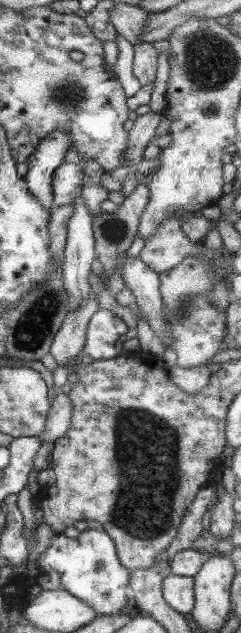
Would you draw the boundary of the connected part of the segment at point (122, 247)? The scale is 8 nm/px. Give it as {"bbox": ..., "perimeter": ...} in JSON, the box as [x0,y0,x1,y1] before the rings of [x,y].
{"bbox":[93,185,149,273],"perimeter":[[[138,185],[134,192],[125,197],[114,213],[103,212],[93,220],[93,234],[98,258],[106,273],[115,271],[117,258],[134,242],[139,229],[142,212],[149,202],[149,187]]]}

